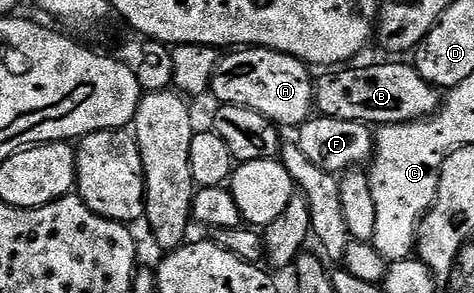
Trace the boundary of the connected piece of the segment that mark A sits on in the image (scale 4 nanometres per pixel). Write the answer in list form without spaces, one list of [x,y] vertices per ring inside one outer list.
[[[243,46],[228,52],[231,53],[220,59],[210,81],[210,95],[215,95],[219,104],[236,104],[257,110],[257,114],[284,129],[294,129],[312,115],[315,86],[312,69],[303,61],[284,52],[258,46]]]

